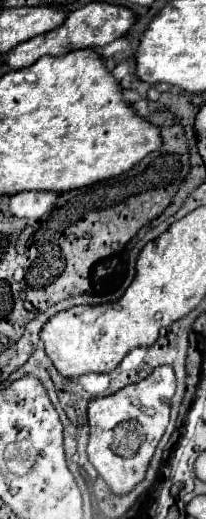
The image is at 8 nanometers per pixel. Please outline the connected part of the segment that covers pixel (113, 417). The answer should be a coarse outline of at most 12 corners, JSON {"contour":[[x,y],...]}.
{"contour":[[175,373],[89,401],[87,455],[113,493],[145,477]]}

